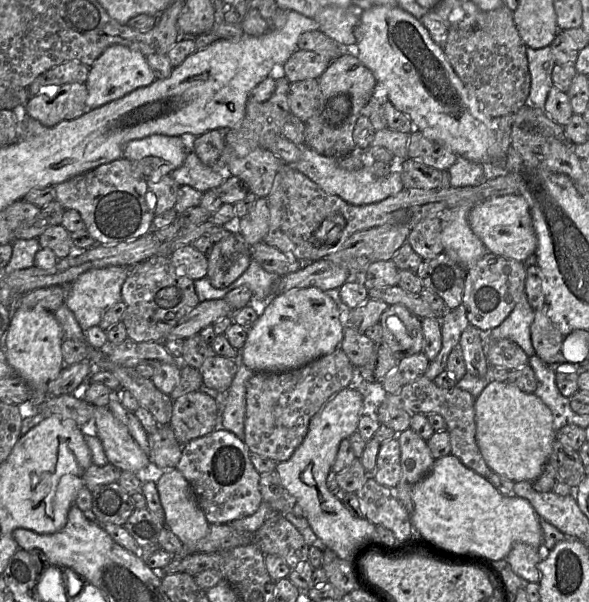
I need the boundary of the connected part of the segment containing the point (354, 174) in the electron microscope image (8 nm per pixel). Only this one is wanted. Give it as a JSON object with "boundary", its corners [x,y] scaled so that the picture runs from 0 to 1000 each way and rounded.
{"boundary":[[[520,241],[508,243],[511,246],[509,264],[487,274],[521,292],[553,321],[572,324],[593,339],[621,341],[640,337],[672,324],[686,314],[681,287],[676,284],[664,286],[650,296],[637,294],[630,286],[630,277],[625,274],[618,274],[604,284],[589,284],[576,276],[574,261],[555,261]]]}

